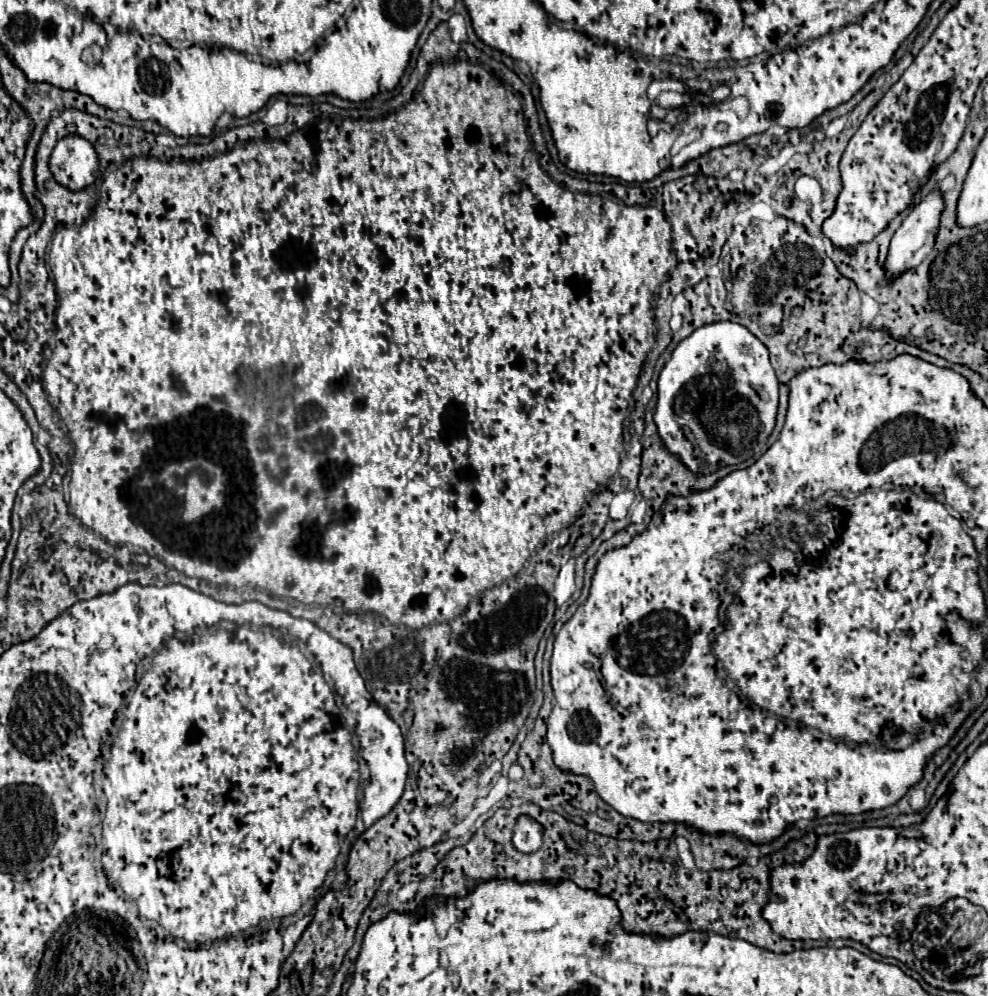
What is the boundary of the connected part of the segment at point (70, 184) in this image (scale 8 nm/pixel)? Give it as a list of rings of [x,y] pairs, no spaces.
[[[66,135],[54,147],[50,157],[50,169],[64,187],[80,191],[96,181],[98,155],[90,141],[78,135]]]

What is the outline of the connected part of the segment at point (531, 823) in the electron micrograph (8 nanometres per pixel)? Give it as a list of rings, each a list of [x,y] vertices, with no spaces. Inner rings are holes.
[[[520,815],[514,827],[514,847],[522,853],[534,853],[543,843],[544,827],[528,815]]]

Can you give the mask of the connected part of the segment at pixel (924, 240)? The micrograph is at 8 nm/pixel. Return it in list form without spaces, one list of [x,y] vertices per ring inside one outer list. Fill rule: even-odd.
[[[934,189],[932,193],[928,193],[912,211],[910,215],[902,221],[900,229],[894,233],[892,243],[890,243],[890,251],[888,251],[888,259],[886,259],[886,277],[892,279],[900,273],[904,273],[904,269],[912,269],[916,265],[922,263],[922,259],[932,251],[936,235],[938,235],[938,225],[940,225],[940,213],[944,211],[944,201],[942,201],[942,193],[938,189]]]

